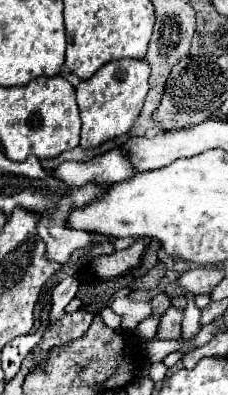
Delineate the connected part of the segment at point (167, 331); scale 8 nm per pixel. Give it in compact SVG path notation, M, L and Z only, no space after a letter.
M172 305L161 318L156 338L159 340L177 340L180 337L181 327L179 327L179 308Z

